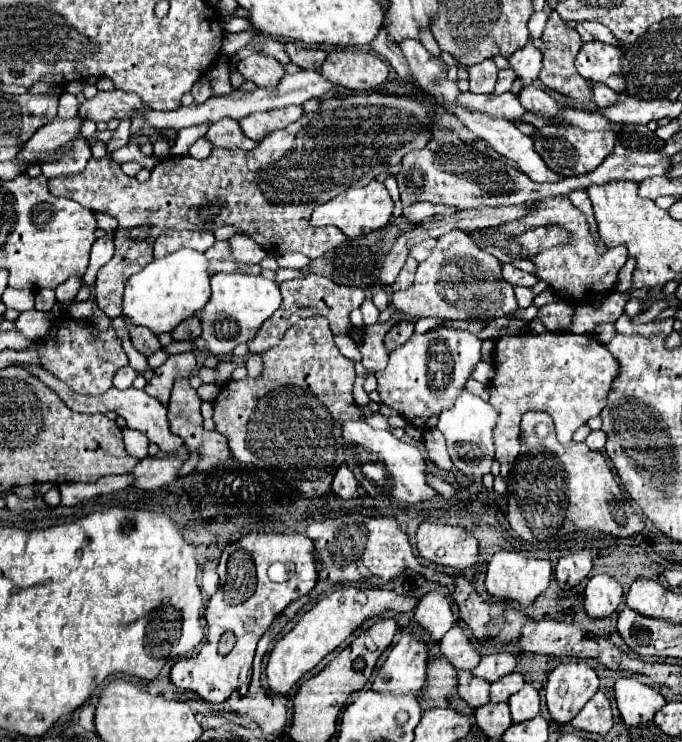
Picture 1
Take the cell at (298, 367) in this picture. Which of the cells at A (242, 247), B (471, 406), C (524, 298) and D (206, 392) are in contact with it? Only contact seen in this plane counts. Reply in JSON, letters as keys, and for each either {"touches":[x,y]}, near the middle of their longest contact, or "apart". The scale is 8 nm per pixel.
{"A":"apart","B":"apart","C":"apart","D":{"touches":[217,395]}}

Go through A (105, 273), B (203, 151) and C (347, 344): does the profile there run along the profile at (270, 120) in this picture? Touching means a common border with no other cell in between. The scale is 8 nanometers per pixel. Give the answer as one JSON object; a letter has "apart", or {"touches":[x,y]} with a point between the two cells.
{"A":{"touches":[280,129]},"B":"apart","C":"apart"}

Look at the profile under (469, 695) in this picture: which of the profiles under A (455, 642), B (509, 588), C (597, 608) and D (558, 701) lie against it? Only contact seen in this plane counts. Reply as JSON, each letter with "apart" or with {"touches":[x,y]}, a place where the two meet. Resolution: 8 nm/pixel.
{"A":{"touches":[465,669]},"B":"apart","C":"apart","D":"apart"}

